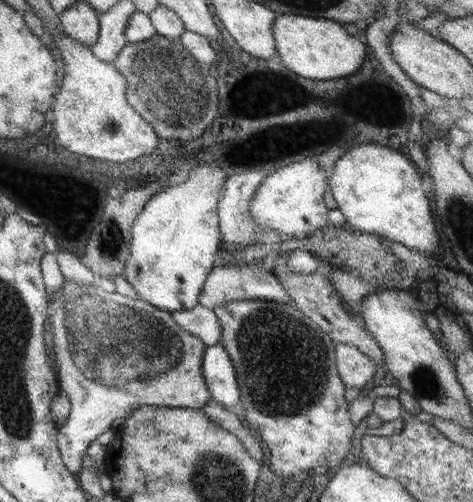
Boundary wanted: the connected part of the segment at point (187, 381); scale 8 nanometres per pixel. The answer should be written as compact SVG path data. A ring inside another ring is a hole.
M65 278L63 286L59 286L59 290L55 294L47 294L48 296L48 317L52 324L51 335L53 335L53 350L56 359L56 364L59 365L59 371L57 374L58 386L61 391L65 391L68 396L68 400L71 403L71 409L67 424L59 429L57 435L60 455L62 456L64 465L68 468L69 472L77 477L77 474L81 472L83 468L83 456L89 448L89 444L93 442L100 434L107 432L113 424L113 420L117 418L127 418L135 409L147 405L164 406L164 407L179 407L179 408L192 408L201 409L210 400L209 387L205 385L205 377L203 377L202 365L203 365L203 352L207 346L193 334L189 334L186 330L183 330L171 316L164 310L159 310L155 306L151 306L148 302L141 299L135 299L124 296L116 291L108 292L102 289L98 284L92 286L79 286L71 280Z

